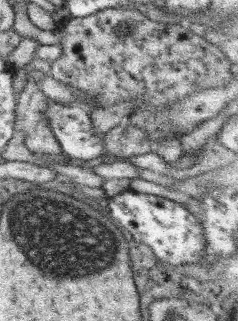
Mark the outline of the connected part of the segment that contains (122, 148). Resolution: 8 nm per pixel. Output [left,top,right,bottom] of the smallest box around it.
[103,124,152,158]

